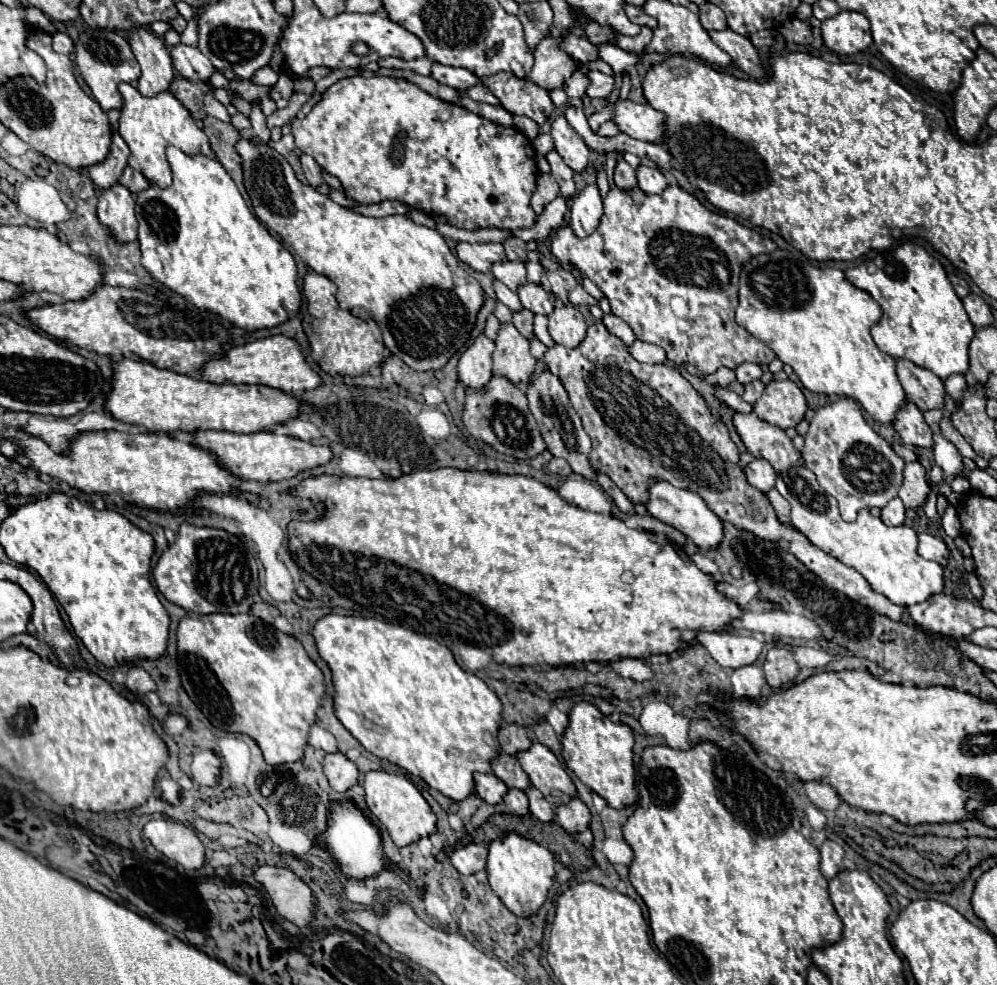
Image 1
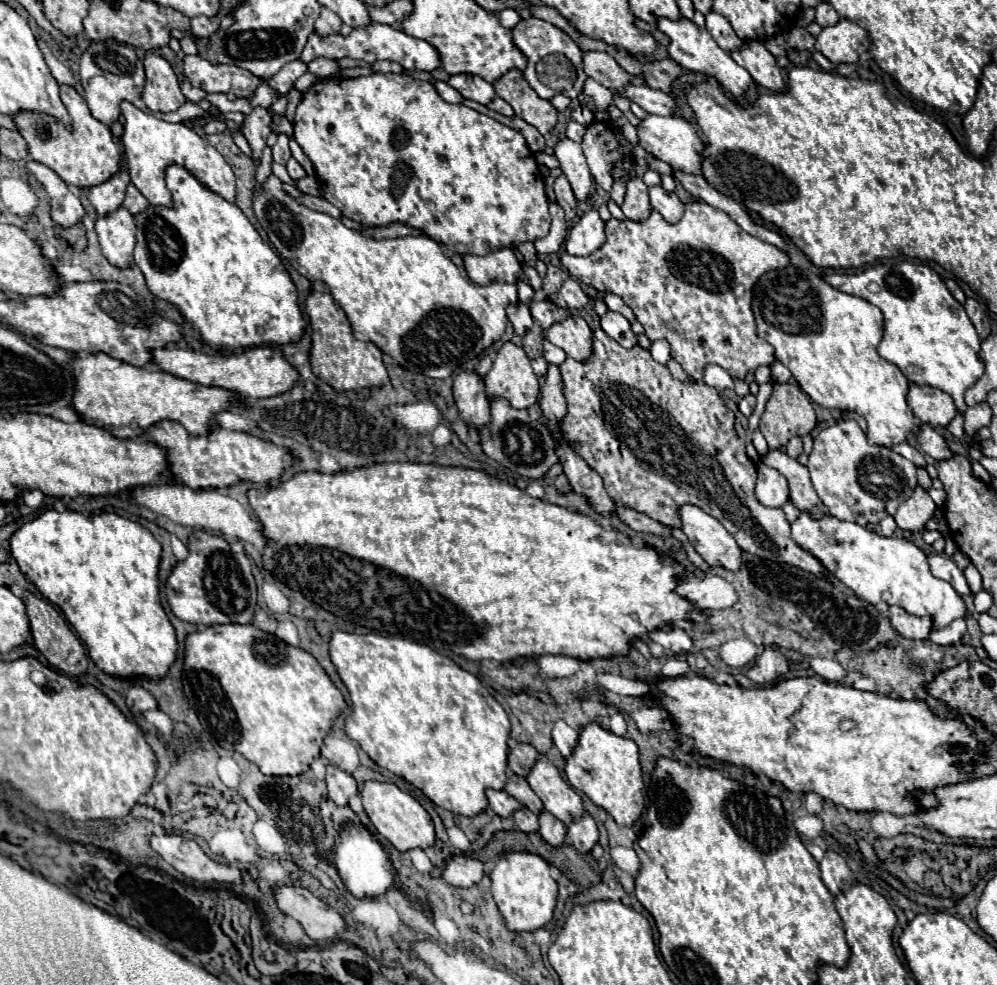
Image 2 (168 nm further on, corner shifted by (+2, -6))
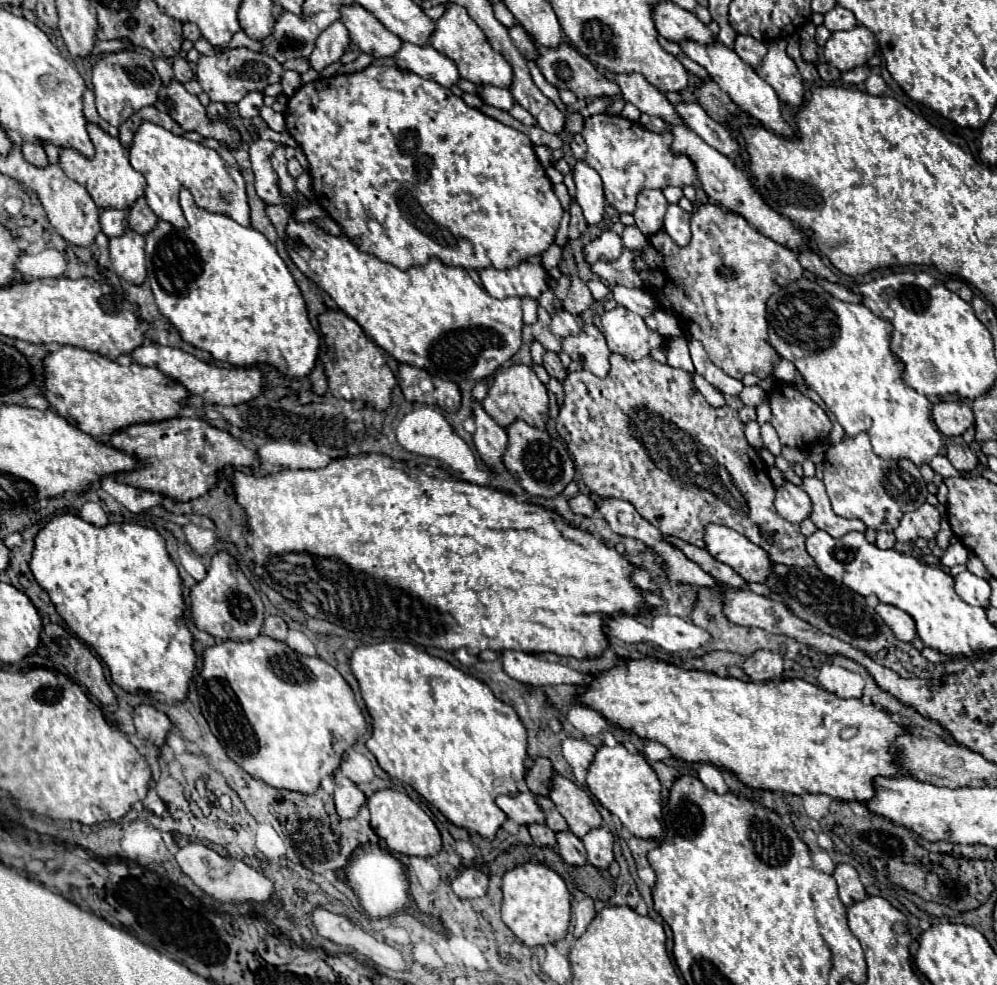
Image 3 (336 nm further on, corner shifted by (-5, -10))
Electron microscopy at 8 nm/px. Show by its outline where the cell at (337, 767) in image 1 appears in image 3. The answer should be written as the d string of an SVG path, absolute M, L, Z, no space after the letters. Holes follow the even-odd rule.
M341 771L333 773L335 777L335 807L339 817L343 819L351 819L357 815L359 807L365 803L365 795L363 791L347 777L341 775Z

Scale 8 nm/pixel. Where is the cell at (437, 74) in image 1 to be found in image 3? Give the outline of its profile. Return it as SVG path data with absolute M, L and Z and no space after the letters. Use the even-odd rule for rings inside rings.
M479 85L477 95L483 99L483 103L503 109L503 111L509 111L515 103L509 89L501 89L501 87L493 87L493 85Z

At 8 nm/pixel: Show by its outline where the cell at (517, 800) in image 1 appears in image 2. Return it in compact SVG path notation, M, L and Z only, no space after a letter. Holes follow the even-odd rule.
M528 809L516 811L516 815L512 819L514 819L516 827L520 831L524 831L524 833L536 833L538 831L538 817L532 811L528 811Z

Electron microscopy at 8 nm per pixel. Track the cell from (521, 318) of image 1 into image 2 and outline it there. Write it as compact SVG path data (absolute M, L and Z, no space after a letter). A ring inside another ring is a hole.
M528 331L526 335L524 335L524 351L526 351L526 355L530 357L530 359L538 359L538 357L542 357L542 337L540 335L536 335L534 331Z

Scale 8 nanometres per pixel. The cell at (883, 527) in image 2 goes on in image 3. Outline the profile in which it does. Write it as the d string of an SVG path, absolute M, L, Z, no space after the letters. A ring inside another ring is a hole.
M879 531L875 545L881 547L881 549L891 549L895 545L895 541L897 541L895 533L891 533L891 531Z

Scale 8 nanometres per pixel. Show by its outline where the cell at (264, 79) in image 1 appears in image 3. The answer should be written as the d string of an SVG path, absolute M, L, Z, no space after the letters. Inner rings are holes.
M229 49L219 55L201 55L197 63L197 81L211 101L239 103L251 91L263 91L271 83L279 83L285 69L267 55L257 55L249 49Z

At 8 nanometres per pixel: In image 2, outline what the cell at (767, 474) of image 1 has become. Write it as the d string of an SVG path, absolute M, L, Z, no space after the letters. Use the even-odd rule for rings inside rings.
M758 463L758 481L756 481L756 497L762 505L780 509L790 501L790 489L784 475L766 463Z

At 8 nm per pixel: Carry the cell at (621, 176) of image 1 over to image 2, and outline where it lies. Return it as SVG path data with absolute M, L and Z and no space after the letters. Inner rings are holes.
M630 179L626 183L626 197L622 203L622 211L630 221L648 219L648 215L652 213L652 205L648 199L648 185L644 185L642 179Z

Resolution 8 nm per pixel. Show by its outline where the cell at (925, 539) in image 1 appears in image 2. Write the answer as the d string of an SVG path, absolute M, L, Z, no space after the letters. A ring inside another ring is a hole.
M932 553L928 557L928 563L930 563L934 577L948 581L960 595L972 595L966 579L964 579L964 571L950 557L940 555L940 553Z

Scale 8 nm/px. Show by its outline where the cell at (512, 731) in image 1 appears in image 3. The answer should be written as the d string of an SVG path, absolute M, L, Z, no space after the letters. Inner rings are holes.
M543 757L533 759L533 765L527 769L527 775L525 775L525 781L531 793L547 795L551 787L551 775L553 775L553 767L549 759L543 759Z

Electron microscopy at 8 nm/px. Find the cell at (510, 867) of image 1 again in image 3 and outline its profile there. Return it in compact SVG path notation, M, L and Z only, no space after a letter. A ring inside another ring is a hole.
M523 863L515 869L509 869L503 875L503 905L501 919L503 923L521 939L525 945L547 945L557 943L565 937L569 927L571 913L571 893L565 881L543 863Z

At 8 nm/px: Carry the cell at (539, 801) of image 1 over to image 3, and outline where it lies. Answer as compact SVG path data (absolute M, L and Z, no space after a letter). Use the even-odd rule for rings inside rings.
M559 831L557 833L557 853L569 863L569 865L585 865L585 847L577 835L571 831Z

